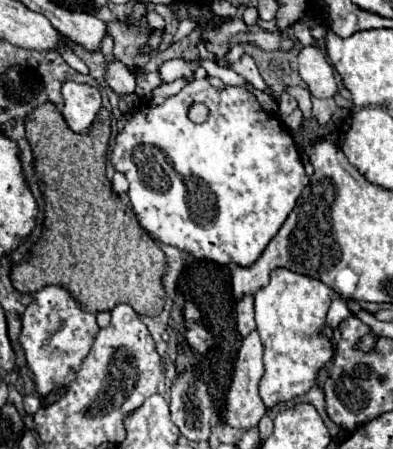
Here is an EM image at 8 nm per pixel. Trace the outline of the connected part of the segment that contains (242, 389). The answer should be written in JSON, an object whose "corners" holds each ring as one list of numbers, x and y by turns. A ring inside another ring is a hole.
{"corners":[[254,330,252,334,248,334,238,350,238,358,236,358,236,364,234,364,234,374,232,374,232,382,230,382,230,388,228,388,228,394,226,394,226,404,224,404,224,416,218,416,222,424,226,426,232,426,232,428,252,428,252,426,258,426,260,418,266,414,266,408,260,400,260,394,258,394,258,382,264,374,264,362,262,362,262,342,260,342,260,336,258,332]]}

